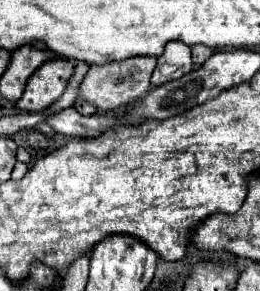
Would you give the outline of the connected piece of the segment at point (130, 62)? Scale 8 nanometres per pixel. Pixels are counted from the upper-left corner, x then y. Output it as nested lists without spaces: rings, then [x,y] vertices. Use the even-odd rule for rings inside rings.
[[[128,57],[118,63],[106,63],[106,65],[90,65],[90,71],[86,73],[82,85],[80,85],[80,97],[94,103],[100,111],[108,113],[116,107],[128,105],[132,101],[138,101],[138,97],[144,97],[150,89],[150,75],[154,71],[156,57]]]

